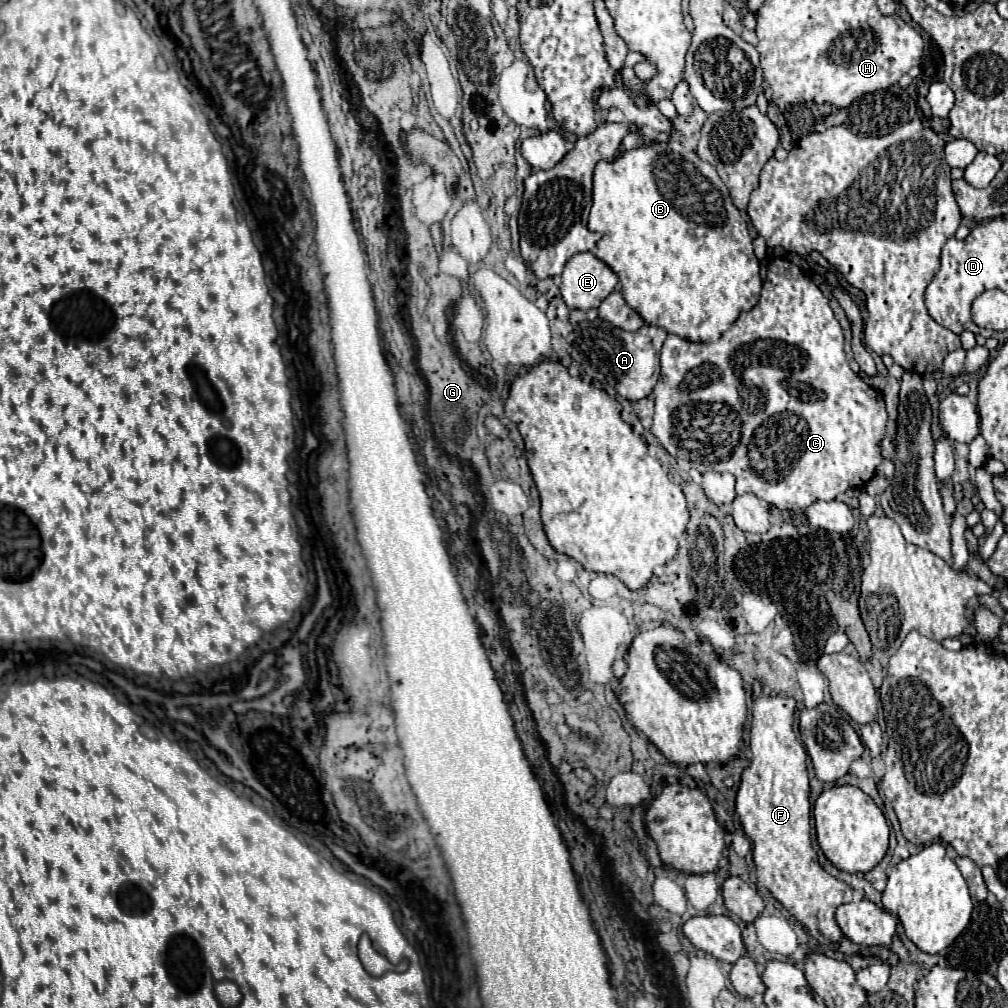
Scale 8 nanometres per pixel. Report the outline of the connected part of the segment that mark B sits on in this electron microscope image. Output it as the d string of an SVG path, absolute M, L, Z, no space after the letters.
M654 143L620 153L612 163L600 161L594 171L594 197L588 221L590 231L602 233L596 257L604 261L620 279L626 303L646 325L662 327L686 341L716 341L742 311L760 301L760 265L752 249L748 223L730 201L726 183L710 163L698 159L682 143Z

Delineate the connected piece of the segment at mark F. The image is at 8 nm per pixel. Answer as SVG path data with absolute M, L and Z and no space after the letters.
M786 695L754 697L750 729L752 759L742 773L736 815L752 841L758 883L764 885L818 943L840 943L844 935L838 929L834 913L838 905L854 899L854 891L844 881L826 873L812 849L810 781L806 771L806 749L792 727L794 705L794 699Z

